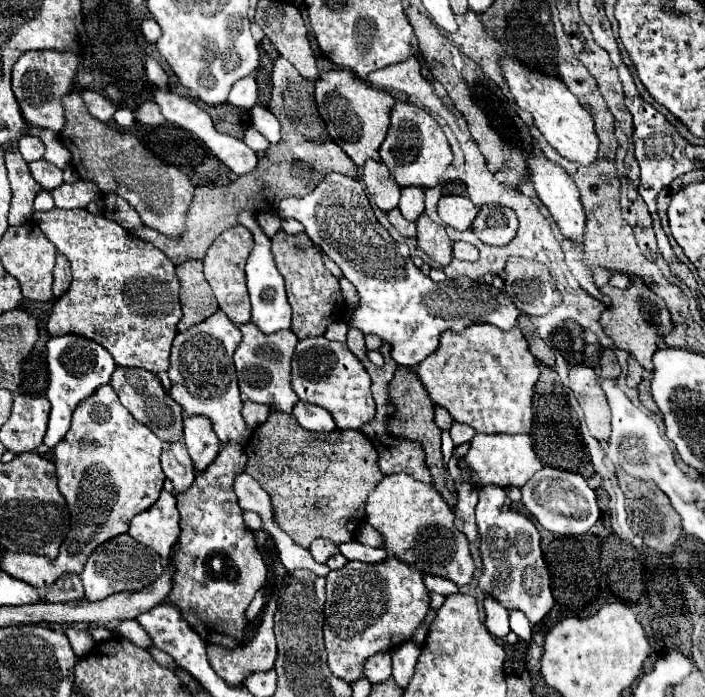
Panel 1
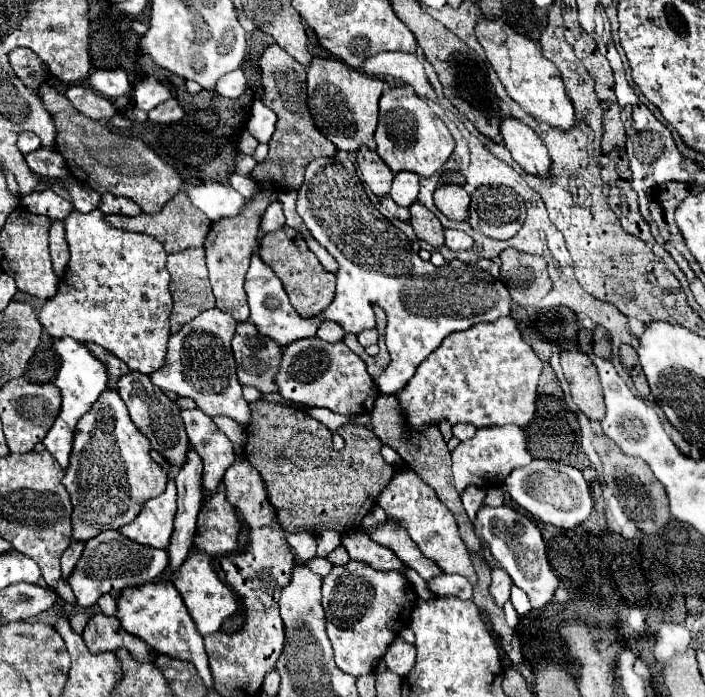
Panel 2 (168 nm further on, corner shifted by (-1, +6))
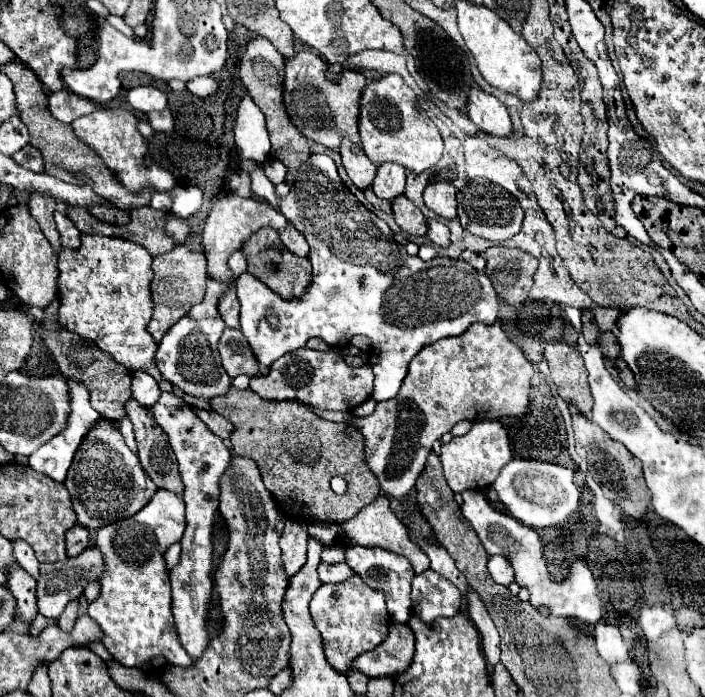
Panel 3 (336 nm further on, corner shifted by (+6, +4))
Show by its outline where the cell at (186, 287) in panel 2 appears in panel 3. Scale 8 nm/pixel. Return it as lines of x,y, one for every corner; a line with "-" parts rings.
174,246
170,252
152,258
152,270
154,270
154,280
150,284
150,292
152,292
154,314
148,324
148,332
156,342
160,342
172,324
176,324
182,316
186,316
194,304
202,302
208,278
206,256
202,252
188,250
186,246

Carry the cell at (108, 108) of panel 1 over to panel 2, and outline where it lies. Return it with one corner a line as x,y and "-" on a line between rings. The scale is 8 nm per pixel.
69,86
67,98
83,116
89,116
93,120
109,120
117,112
115,104
109,98
87,86

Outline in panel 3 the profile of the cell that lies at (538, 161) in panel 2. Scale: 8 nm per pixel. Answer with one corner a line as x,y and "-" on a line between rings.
472,86
468,92
466,114
480,130
492,136
512,134
512,122
510,122
506,106
492,94
480,90
478,86

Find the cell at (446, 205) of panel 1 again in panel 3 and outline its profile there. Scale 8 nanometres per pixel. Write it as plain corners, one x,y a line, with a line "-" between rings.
434,182
424,190
424,202
442,218
456,218
456,188
450,182

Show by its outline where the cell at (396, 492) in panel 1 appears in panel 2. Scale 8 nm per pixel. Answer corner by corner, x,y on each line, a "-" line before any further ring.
403,466
393,474
391,482
383,490
383,494
379,496
377,504
385,510
389,520
397,522
399,526
403,526
407,530
407,534
419,546
419,550
429,560
433,560
443,572
461,574
467,580
471,580
471,584
477,582
477,574
471,564
469,550
459,536
457,522
455,522
453,514
447,510
447,506
443,506
439,502
435,490
429,490
429,486
409,466

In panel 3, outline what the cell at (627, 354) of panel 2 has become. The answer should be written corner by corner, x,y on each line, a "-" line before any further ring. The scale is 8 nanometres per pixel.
606,332
606,334
600,334
600,348
602,348
602,354
606,356
606,358
618,358
618,354
620,354
620,346
618,346
618,342
616,342
616,336
612,334
612,332

